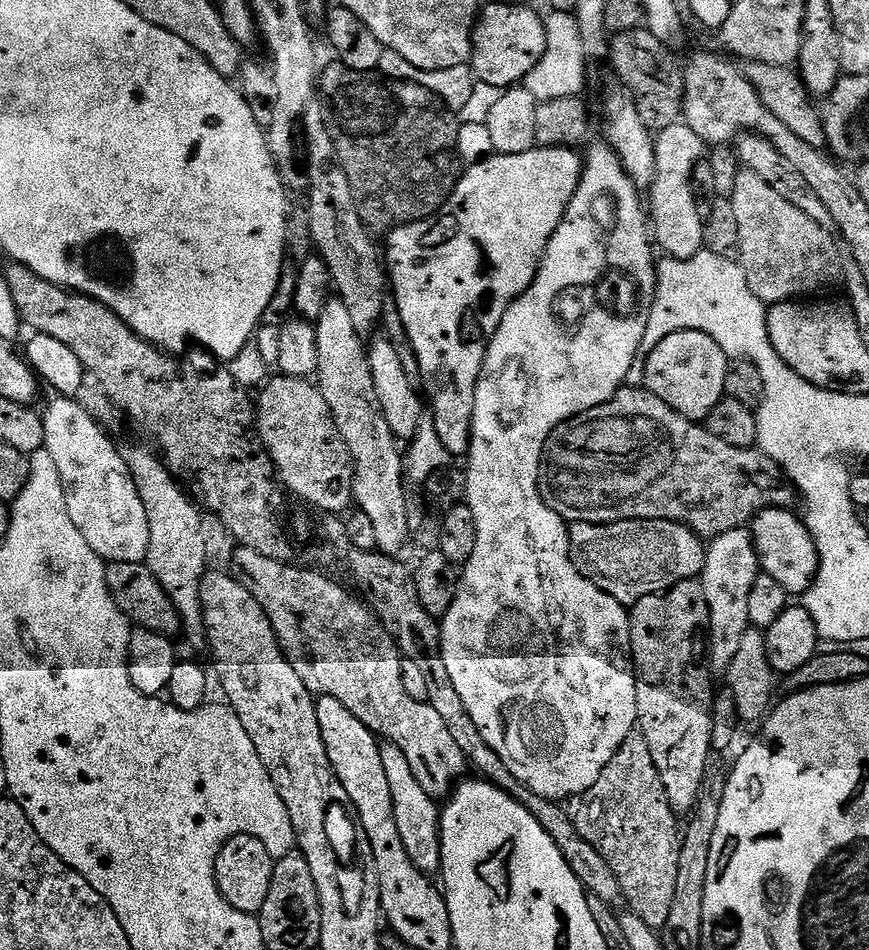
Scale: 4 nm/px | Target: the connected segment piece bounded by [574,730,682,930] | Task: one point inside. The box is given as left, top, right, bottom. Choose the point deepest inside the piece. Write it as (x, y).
(626, 816)

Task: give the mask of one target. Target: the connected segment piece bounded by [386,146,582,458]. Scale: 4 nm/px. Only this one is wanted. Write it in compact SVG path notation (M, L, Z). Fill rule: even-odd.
M537 146L522 154L492 154L489 157L489 160L480 160L463 169L448 201L433 216L404 224L386 236L390 295L397 300L398 312L421 367L423 391L438 438L444 440L452 458L463 457L472 438L476 383L488 343L507 308L534 282L546 246L554 230L558 230L558 222L563 218L570 198L574 198L578 190L582 167L581 153L571 148Z

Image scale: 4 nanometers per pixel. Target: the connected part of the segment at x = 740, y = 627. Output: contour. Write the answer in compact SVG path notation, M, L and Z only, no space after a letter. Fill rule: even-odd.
M747 527L726 530L721 536L711 537L704 553L702 583L708 607L706 629L706 656L713 673L724 674L737 653L742 636L750 629L750 589L754 578L761 575L760 560L756 557L756 547L751 531Z

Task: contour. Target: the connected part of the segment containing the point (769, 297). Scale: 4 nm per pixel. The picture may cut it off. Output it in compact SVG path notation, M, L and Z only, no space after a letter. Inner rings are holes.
M741 170L730 199L738 217L738 263L746 274L746 286L763 304L808 298L811 292L841 279L842 248L837 237L786 202L778 190L770 190L758 174Z

